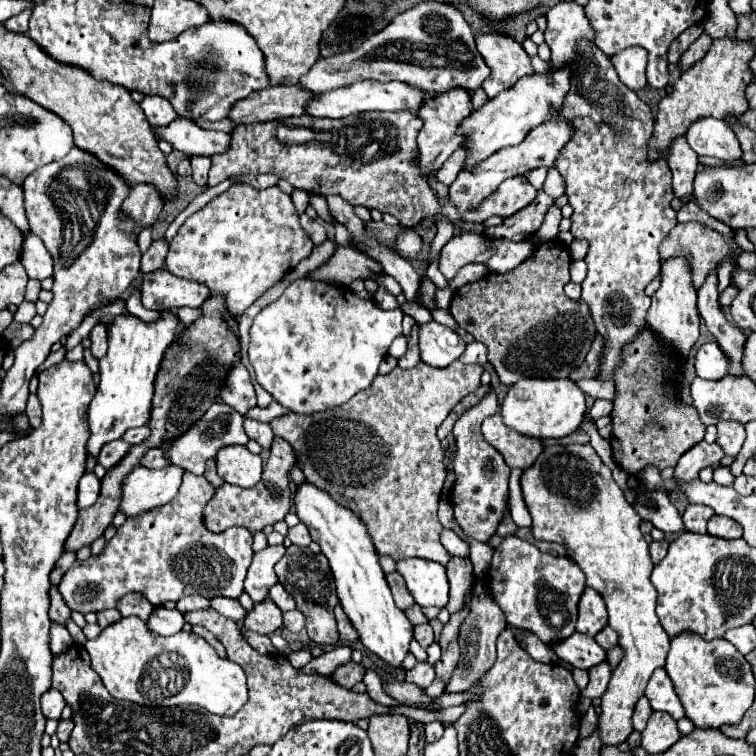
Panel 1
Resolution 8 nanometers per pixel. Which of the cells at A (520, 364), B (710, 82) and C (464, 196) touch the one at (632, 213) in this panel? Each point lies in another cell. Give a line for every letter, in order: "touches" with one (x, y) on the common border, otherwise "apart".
A: touches (590, 314)
B: touches (648, 146)
C: touches (570, 135)

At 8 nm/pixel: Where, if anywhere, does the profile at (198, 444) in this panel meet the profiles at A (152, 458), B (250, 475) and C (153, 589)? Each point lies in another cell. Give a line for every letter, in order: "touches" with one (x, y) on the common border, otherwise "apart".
A: touches (165, 455)
B: touches (228, 445)
C: touches (193, 473)

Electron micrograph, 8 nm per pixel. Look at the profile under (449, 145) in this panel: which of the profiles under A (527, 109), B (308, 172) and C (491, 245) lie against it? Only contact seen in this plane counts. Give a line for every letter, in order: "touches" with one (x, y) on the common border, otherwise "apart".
A: touches (458, 127)
B: touches (416, 147)
C: apart

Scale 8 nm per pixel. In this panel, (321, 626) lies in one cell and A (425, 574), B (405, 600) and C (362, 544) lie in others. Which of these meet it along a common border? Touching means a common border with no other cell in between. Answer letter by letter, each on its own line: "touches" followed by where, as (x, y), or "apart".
A: apart
B: apart
C: touches (332, 576)

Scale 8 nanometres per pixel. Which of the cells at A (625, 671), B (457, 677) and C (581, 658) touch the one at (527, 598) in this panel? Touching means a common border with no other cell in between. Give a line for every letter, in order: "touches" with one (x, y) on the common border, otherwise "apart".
A: touches (578, 568)
B: touches (495, 602)
C: touches (563, 639)

